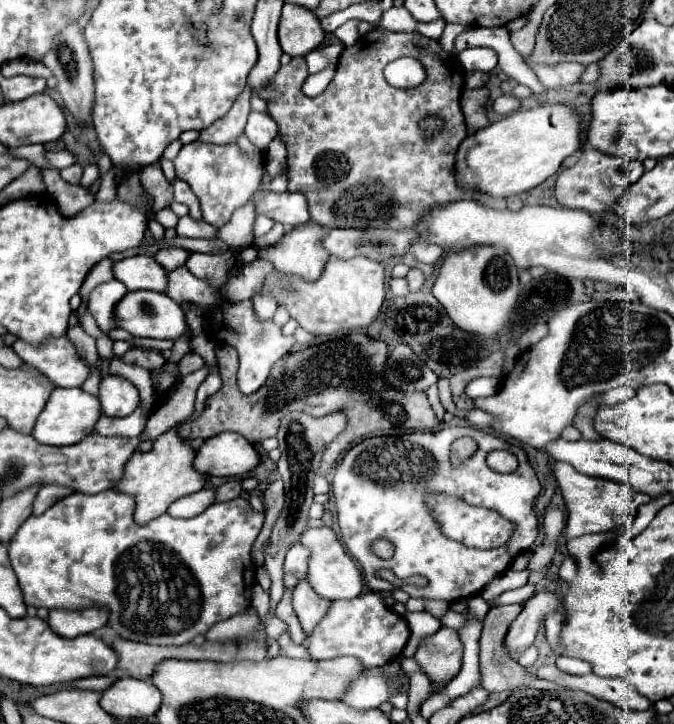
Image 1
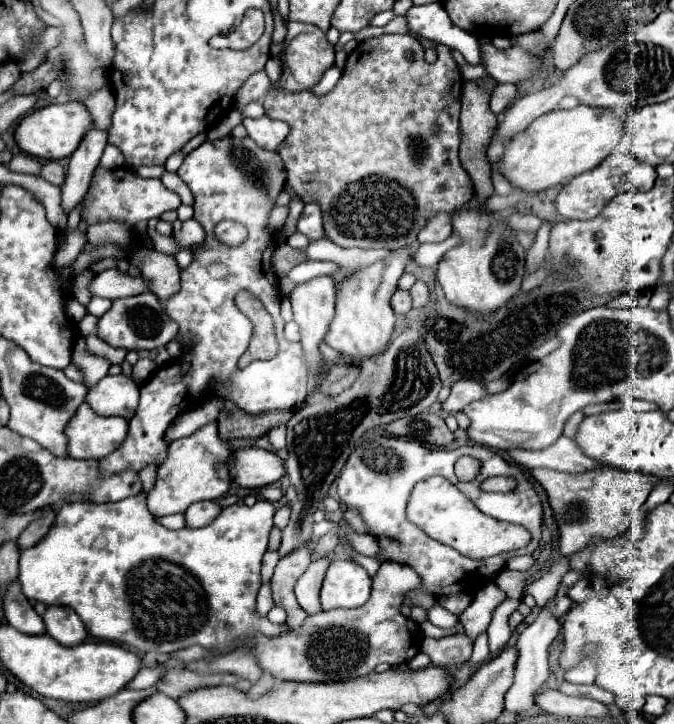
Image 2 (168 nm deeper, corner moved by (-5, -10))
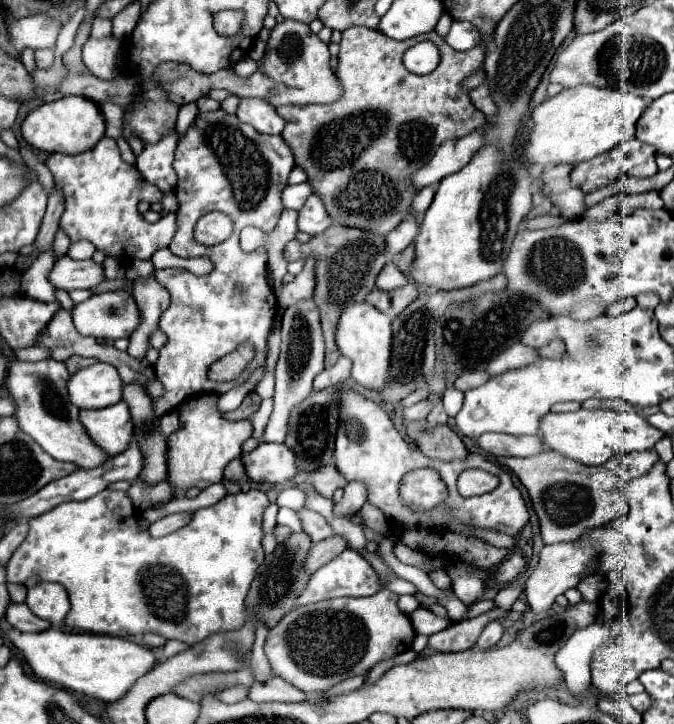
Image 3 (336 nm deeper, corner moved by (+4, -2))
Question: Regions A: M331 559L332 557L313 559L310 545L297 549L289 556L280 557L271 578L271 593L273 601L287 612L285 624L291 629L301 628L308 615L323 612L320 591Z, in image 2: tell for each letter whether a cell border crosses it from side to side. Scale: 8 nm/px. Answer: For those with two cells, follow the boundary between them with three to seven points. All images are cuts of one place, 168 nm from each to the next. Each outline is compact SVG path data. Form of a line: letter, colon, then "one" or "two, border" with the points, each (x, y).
A: two, border (312, 558), (294, 585), (295, 600), (309, 614)

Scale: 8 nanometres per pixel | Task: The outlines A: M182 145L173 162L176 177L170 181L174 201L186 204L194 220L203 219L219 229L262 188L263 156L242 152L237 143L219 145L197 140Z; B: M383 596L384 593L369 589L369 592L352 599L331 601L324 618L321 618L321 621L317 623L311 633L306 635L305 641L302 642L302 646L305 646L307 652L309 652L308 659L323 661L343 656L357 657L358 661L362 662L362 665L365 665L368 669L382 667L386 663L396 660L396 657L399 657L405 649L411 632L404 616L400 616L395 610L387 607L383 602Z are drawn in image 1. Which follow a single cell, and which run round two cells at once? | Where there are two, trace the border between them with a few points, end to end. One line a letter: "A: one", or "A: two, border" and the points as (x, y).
A: two, border (176, 178), (182, 179), (198, 199), (202, 218)
B: one

